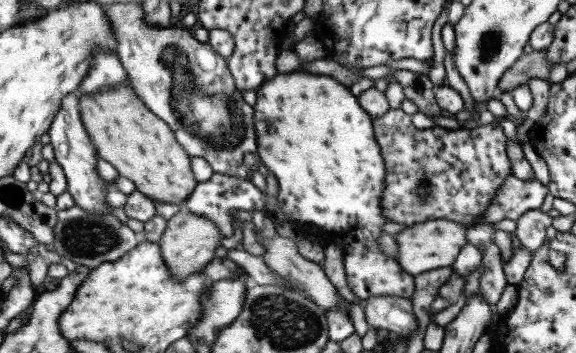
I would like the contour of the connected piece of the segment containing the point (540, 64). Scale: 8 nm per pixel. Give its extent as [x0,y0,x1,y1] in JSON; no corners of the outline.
[498,50,553,91]

